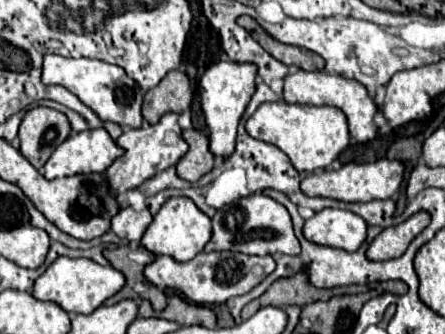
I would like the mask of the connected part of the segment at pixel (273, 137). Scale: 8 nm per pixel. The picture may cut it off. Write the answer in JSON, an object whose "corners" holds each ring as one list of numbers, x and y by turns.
{"corners":[[285,101,263,103,245,123,247,133,253,139,273,143,293,163,297,171,313,173,317,169,325,169,337,155,349,145,349,129,345,115,329,105,313,107,313,105,289,105]]}

